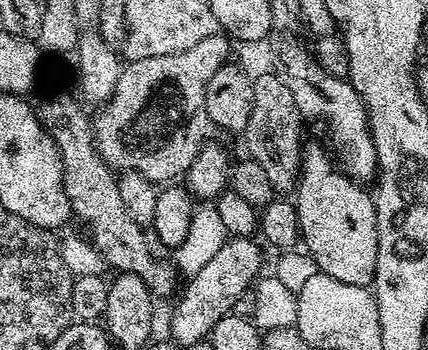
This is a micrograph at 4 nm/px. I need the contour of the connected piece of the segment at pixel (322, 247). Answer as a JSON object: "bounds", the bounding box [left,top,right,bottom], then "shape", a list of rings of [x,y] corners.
{"bounds":[296,143,378,288],"shape":[[[307,143],[302,149],[302,174],[296,185],[301,239],[304,244],[306,240],[305,251],[317,262],[320,272],[336,278],[336,282],[366,288],[373,281],[378,257],[378,215],[374,209],[374,196],[366,193],[359,181],[351,180],[341,172],[331,153],[323,145],[322,148],[318,144]]]}

